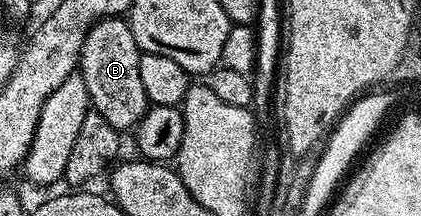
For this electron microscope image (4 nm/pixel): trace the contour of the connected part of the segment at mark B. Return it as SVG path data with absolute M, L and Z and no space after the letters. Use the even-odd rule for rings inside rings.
M105 17L96 23L88 32L80 51L78 72L86 84L91 107L121 132L135 129L150 107L142 78L139 77L141 55L133 32L121 17Z

